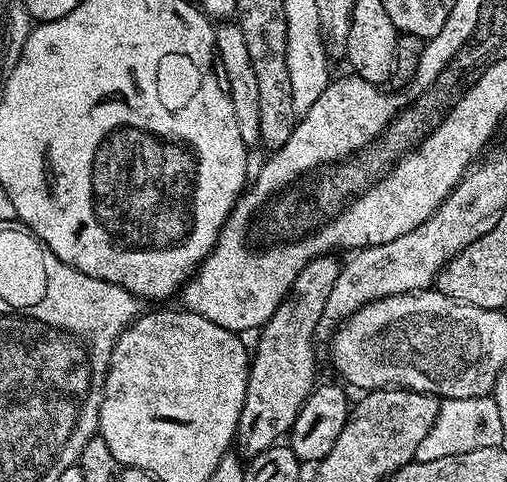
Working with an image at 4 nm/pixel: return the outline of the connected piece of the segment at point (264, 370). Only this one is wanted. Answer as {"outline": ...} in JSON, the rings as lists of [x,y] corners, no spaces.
{"outline":[[[324,255],[315,257],[293,279],[291,290],[281,299],[277,311],[258,330],[259,342],[249,357],[249,368],[247,370],[247,390],[239,416],[239,426],[235,434],[234,444],[239,445],[238,452],[244,458],[256,457],[261,451],[276,444],[280,439],[286,438],[291,431],[291,425],[297,419],[301,407],[306,403],[307,396],[312,389],[316,388],[315,381],[315,347],[312,342],[315,339],[315,327],[319,319],[323,319],[327,311],[327,300],[329,291],[333,291],[333,283],[337,283],[337,275],[341,268],[340,258],[335,255]]]}

